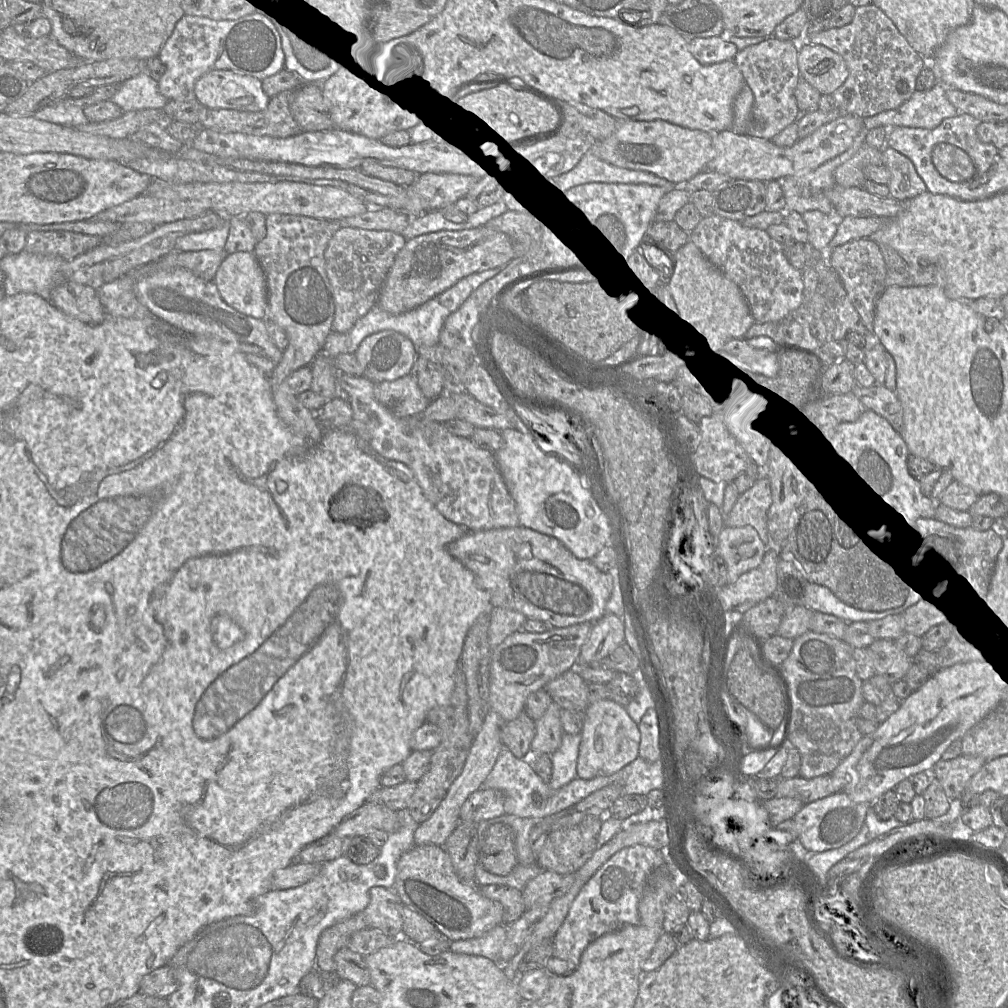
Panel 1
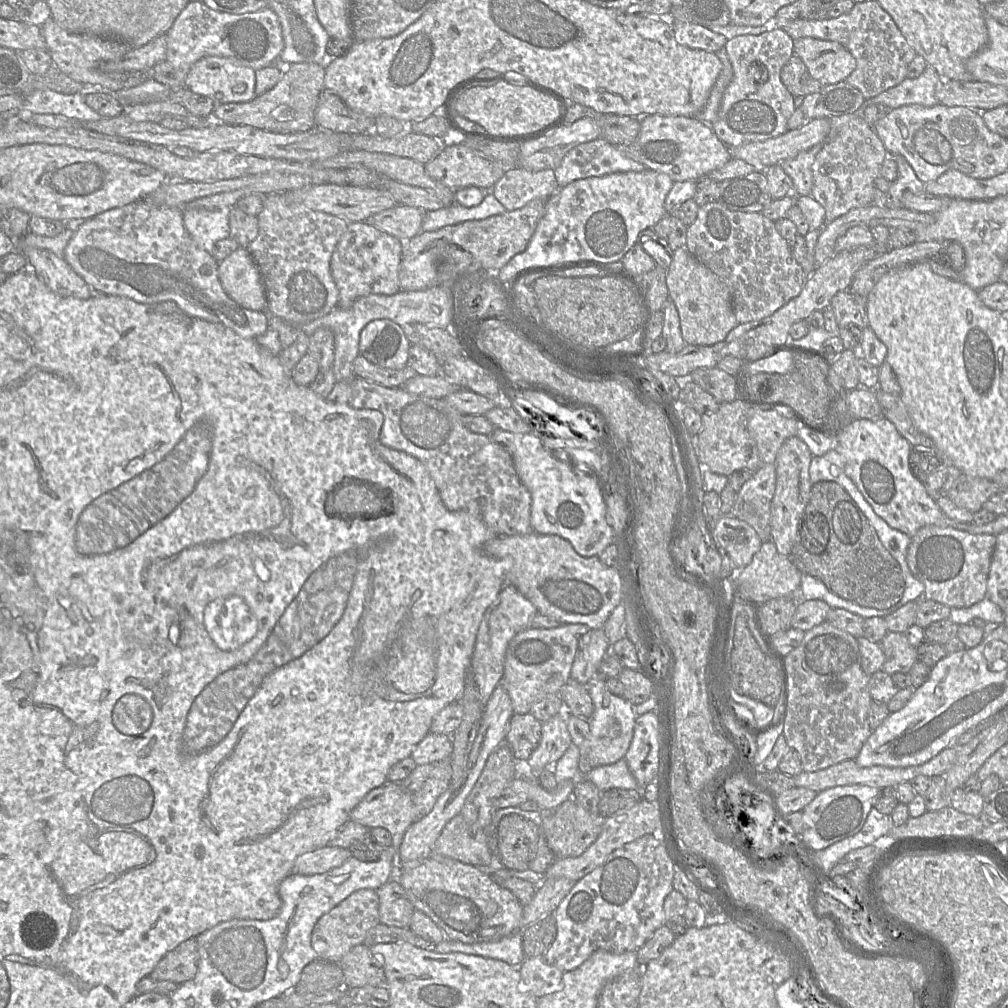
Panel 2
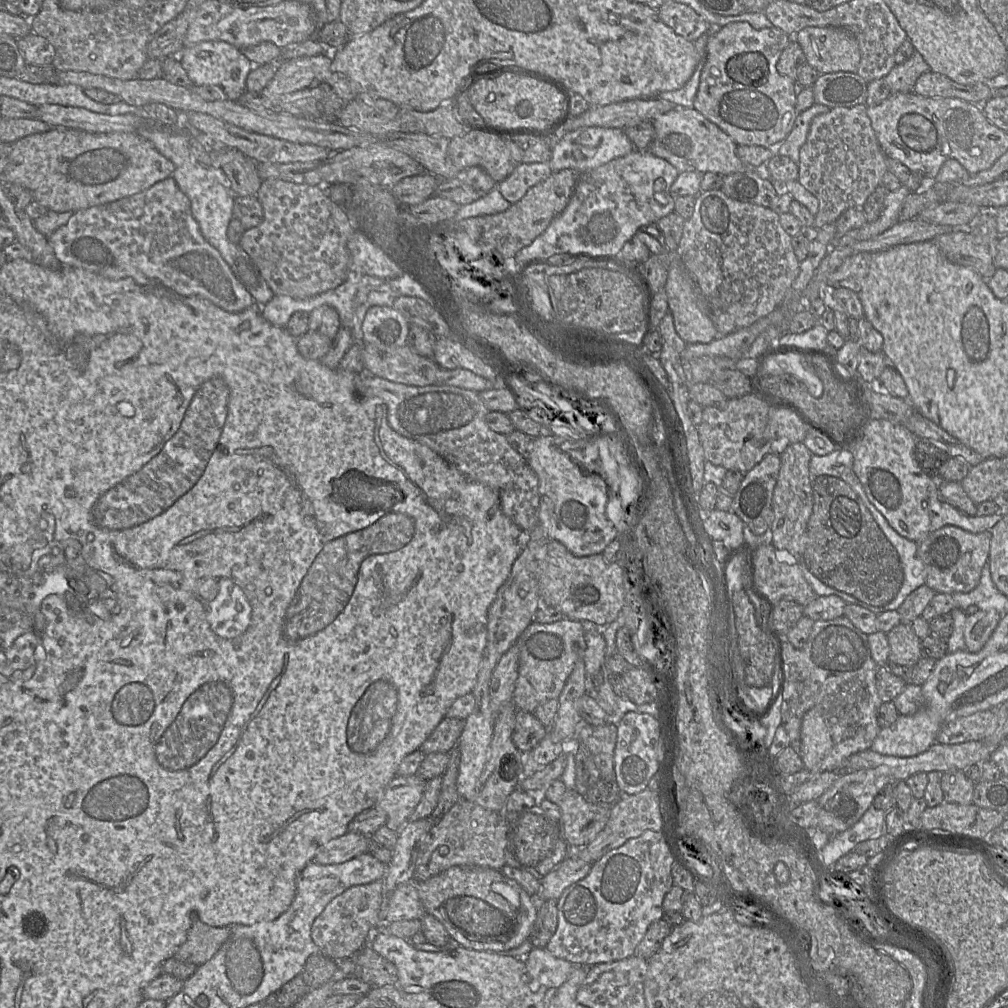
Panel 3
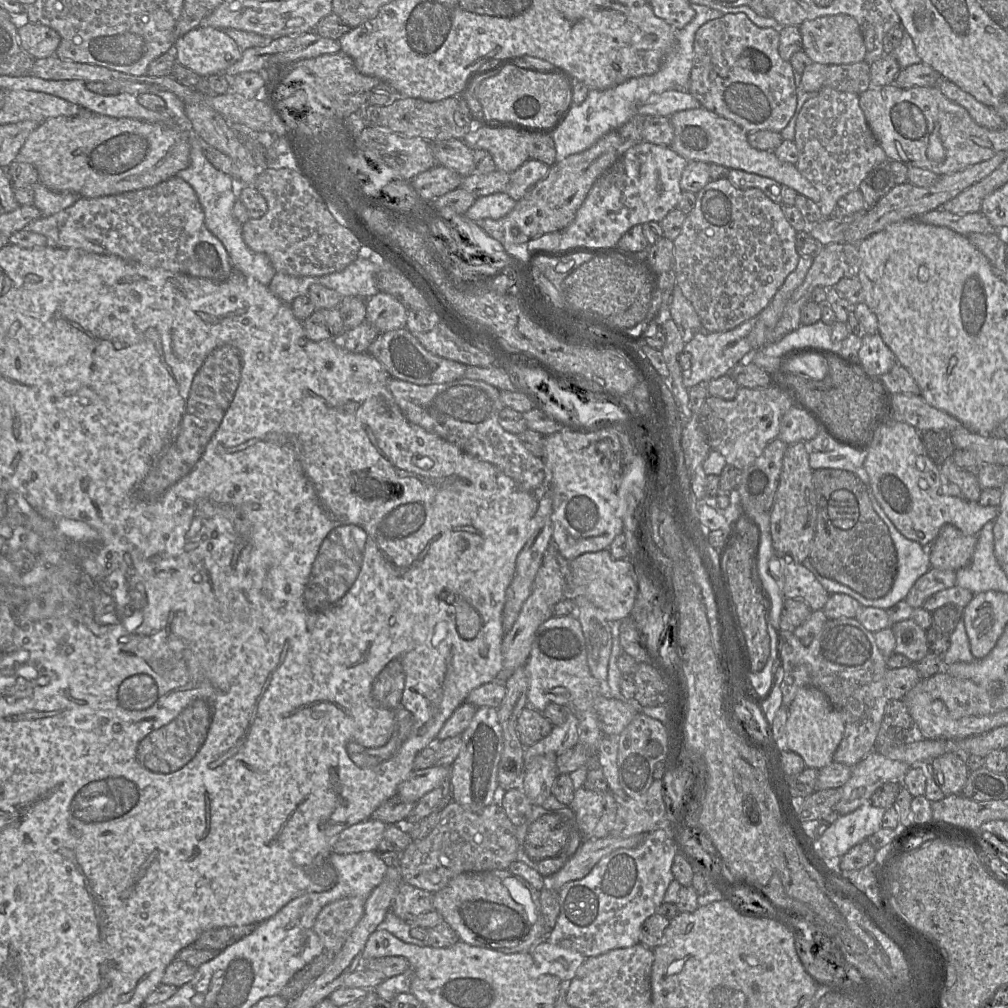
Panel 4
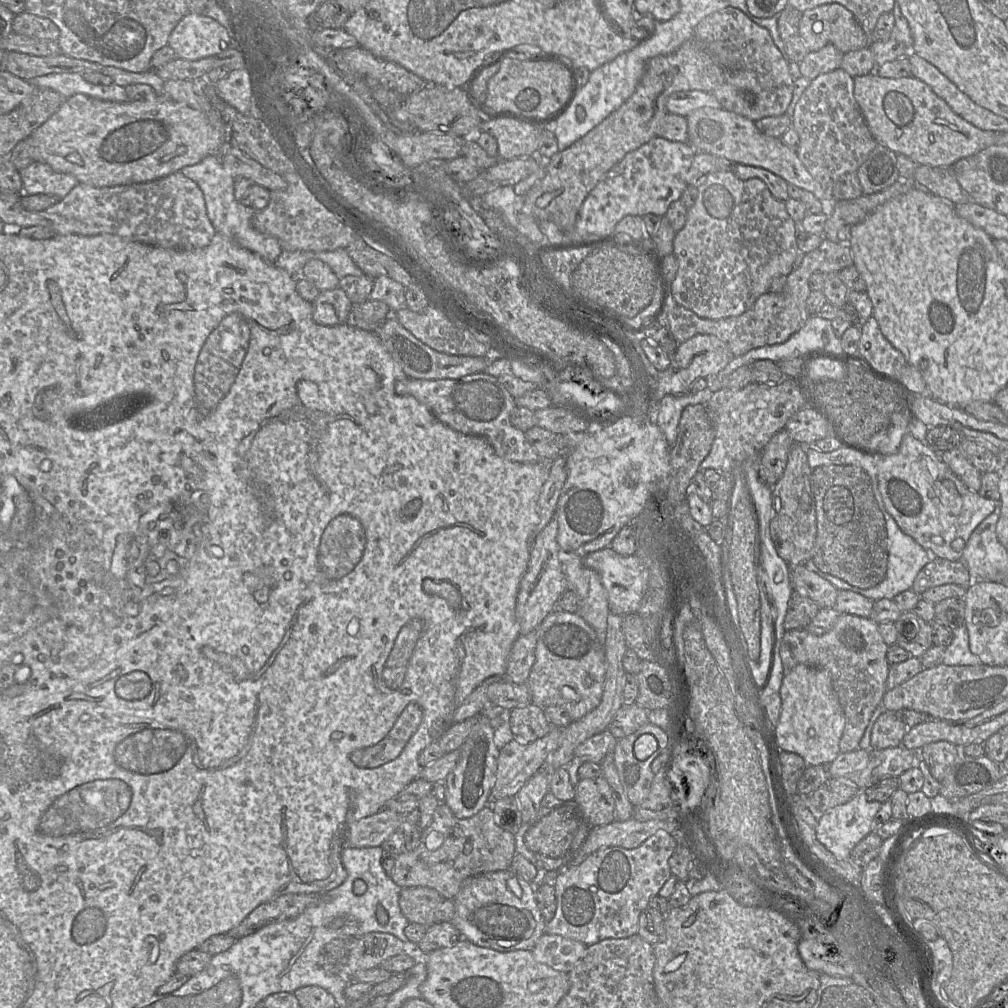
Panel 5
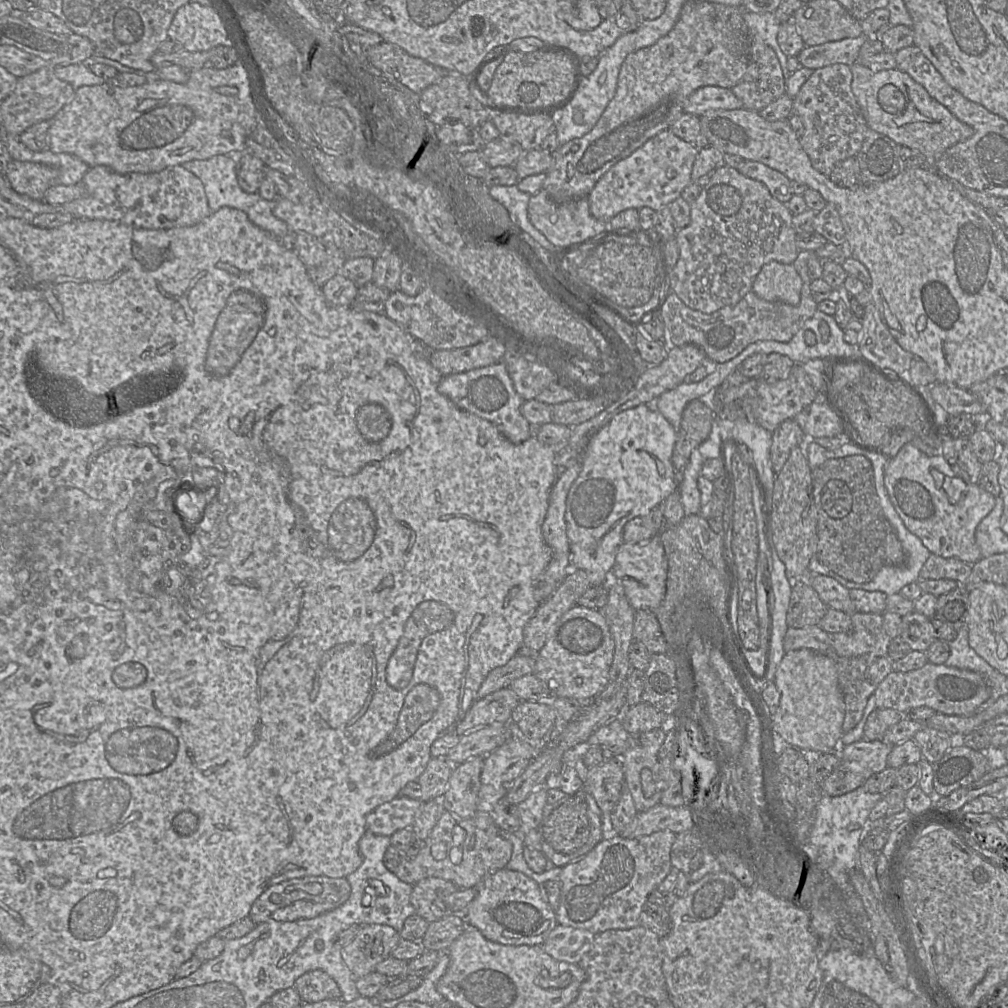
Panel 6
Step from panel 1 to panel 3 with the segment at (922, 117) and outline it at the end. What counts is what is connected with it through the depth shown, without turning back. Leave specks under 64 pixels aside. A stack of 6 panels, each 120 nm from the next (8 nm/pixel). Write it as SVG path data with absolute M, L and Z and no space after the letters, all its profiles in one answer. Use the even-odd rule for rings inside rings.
M915 50L912 56L902 64L896 64L884 77L891 93L912 93L917 79L931 71L920 53Z

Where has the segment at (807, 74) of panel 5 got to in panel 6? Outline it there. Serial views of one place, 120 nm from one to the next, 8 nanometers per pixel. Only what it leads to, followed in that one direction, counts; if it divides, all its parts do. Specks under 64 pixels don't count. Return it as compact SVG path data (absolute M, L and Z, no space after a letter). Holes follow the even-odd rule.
M863 33L856 38L846 38L816 46L805 46L797 56L798 61L801 67L812 70L838 63L850 67L858 62L859 50L868 38L869 36Z

